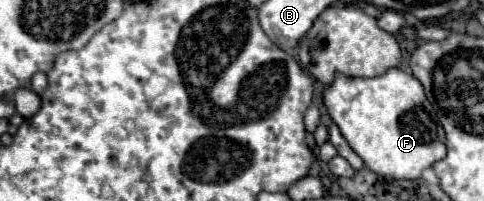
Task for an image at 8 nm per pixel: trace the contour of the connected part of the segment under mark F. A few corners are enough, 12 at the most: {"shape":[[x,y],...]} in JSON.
{"shape":[[400,68],[336,74],[324,106],[384,178],[446,156],[422,84]]}

